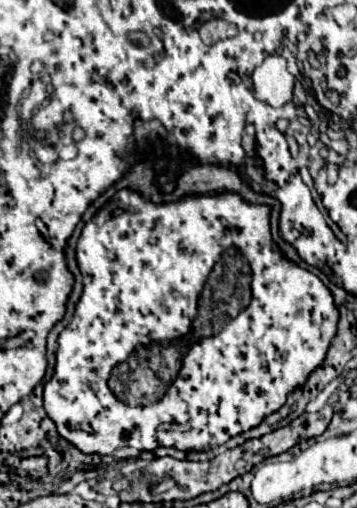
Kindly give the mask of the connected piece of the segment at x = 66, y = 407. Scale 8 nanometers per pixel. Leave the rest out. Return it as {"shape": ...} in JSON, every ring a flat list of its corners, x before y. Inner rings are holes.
{"shape":[[121,189,113,201,111,201,111,207,113,207,113,215,111,219,105,221,105,225,101,227,93,227,93,229,87,229,83,231,83,235,79,237,79,243,77,243,77,263,79,263,79,269,83,273,83,279,85,279,85,287,83,287,83,295,77,303,77,309,75,309,75,315,73,315,73,321,61,331,59,335,59,349,57,349,57,365,55,365,55,373,53,373,53,379,44,384,43,390,43,406,47,415,53,419,53,423,57,425,57,431,63,439,67,439,69,443,73,443,79,451,83,453,97,453,97,455,111,455,115,449,119,447,135,447,139,451,153,451,157,447,177,447,181,451,203,451,207,445,223,445,227,443,231,437,239,435,239,433,245,433,249,431,251,427,257,427,263,417,267,417,269,413,277,411,279,407,283,407,285,399,287,399,287,393,291,393,295,387,303,385,307,381,307,377,311,375,311,371,315,367,319,367,325,359,325,353,329,349,329,343,331,339,335,337,337,333,337,321,339,321,339,313,335,309,335,303,333,303,333,297,329,293,329,289,321,283,319,277,315,277,313,273,309,273,307,269,301,269,297,267,295,263,289,263,283,259,279,247,273,243,271,239,271,231,269,231,269,207,267,205,249,205,247,201,243,201,241,195,235,195,235,193,227,193,227,195,217,195,217,197,185,197,185,199,179,199,175,203,165,203,165,205,153,205,149,203,147,199,143,199,139,193,135,191,129,191,129,189],[231,247,237,247,245,259,249,261,251,265,251,271,253,271,253,281,251,281,251,291,253,291,253,299,251,299,251,305,245,309,245,313,239,313,219,335,215,337,209,337,209,339,203,339,201,343,195,343,183,357,181,361,181,371,179,371,179,377,173,381,173,385,169,387,169,391,163,395,161,401,153,403,151,407,129,407,127,403,115,399,115,395,109,391,108,382,111,376,113,367,121,361,125,361,129,357,131,351,135,351,137,347,145,347,149,343,169,343,177,337,183,337,185,333,189,333,191,329,191,321,195,319,197,315,197,297,207,281,207,275,211,273,213,265,221,259,221,255,225,251,229,251]]}

